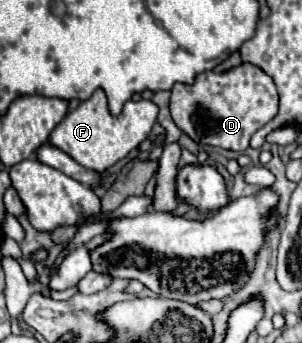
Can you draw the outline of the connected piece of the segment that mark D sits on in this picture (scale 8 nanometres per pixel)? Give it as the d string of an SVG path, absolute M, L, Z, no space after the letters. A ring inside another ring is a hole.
M241 64L227 72L203 72L195 84L175 84L171 90L171 116L175 124L199 144L243 152L251 136L273 120L279 108L273 80L253 64Z

